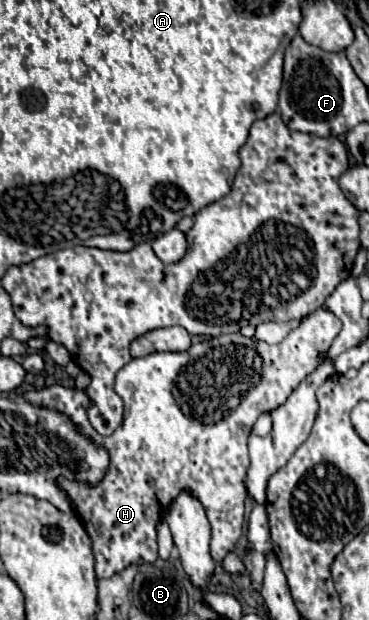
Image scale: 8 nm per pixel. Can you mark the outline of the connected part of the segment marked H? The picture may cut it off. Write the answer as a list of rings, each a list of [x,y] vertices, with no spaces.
[[[319,307],[317,311],[309,313],[299,327],[291,329],[279,345],[269,345],[255,339],[255,345],[251,347],[251,339],[243,335],[219,335],[191,345],[185,353],[151,353],[147,357],[131,359],[117,373],[115,391],[125,401],[125,413],[121,425],[109,437],[99,435],[89,425],[87,409],[91,407],[91,401],[85,395],[85,391],[53,385],[25,393],[29,403],[45,405],[71,417],[71,421],[81,429],[81,433],[89,435],[93,441],[97,441],[97,445],[109,449],[111,453],[111,469],[105,481],[101,481],[101,485],[89,487],[77,481],[59,481],[61,487],[69,493],[73,509],[93,541],[95,573],[99,579],[107,579],[131,563],[153,563],[159,557],[155,525],[161,519],[167,505],[177,495],[177,491],[185,487],[189,487],[199,497],[207,511],[207,519],[213,527],[213,561],[221,563],[225,559],[225,555],[235,547],[243,533],[243,505],[247,497],[245,473],[249,467],[247,437],[251,433],[251,427],[255,425],[261,413],[273,411],[279,405],[283,405],[287,397],[297,389],[297,385],[309,373],[315,371],[315,367],[323,361],[331,341],[337,337],[339,331],[341,321],[331,311]]]

